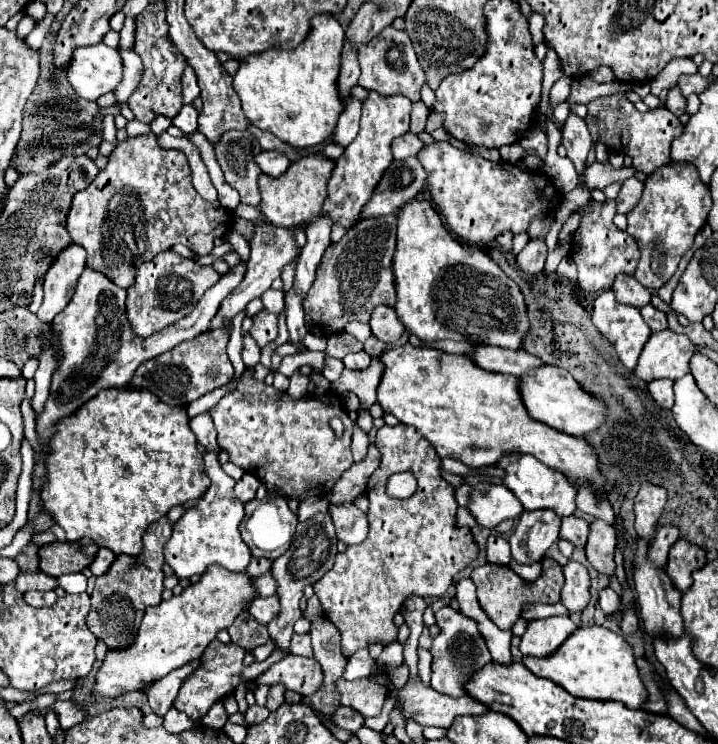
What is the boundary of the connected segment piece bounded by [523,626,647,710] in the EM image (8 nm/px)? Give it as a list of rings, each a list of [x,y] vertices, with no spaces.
[[[603,626],[579,628],[561,644],[555,656],[549,656],[547,660],[523,658],[523,664],[535,676],[561,684],[571,696],[591,700],[617,700],[627,704],[627,708],[637,710],[647,702],[647,690],[635,664],[633,646],[621,634],[615,634]]]

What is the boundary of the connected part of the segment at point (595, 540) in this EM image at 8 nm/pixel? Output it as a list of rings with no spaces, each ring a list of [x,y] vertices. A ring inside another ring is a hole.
[[[595,520],[591,524],[589,540],[587,540],[587,560],[591,566],[601,572],[611,576],[615,572],[615,562],[613,562],[613,550],[615,550],[615,528],[603,520]]]

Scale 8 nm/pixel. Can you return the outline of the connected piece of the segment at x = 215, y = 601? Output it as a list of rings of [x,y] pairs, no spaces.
[[[209,568],[207,576],[203,576],[197,584],[191,584],[189,588],[185,588],[179,596],[173,596],[167,602],[161,602],[159,606],[147,608],[141,628],[133,640],[131,646],[123,648],[123,650],[109,650],[99,672],[95,678],[95,688],[93,688],[93,696],[97,700],[113,700],[121,694],[133,692],[133,690],[143,690],[145,686],[149,686],[155,680],[161,680],[163,676],[167,676],[171,670],[181,668],[183,664],[201,658],[201,654],[205,652],[205,648],[215,640],[219,630],[225,630],[233,624],[233,620],[239,616],[241,606],[245,600],[251,600],[255,596],[255,588],[251,586],[251,578],[245,572],[227,572],[225,568]]]

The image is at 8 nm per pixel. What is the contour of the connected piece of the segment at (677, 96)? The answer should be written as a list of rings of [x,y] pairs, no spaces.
[[[671,88],[671,90],[669,90],[669,96],[667,96],[665,106],[667,106],[675,116],[681,116],[681,114],[685,114],[687,98],[681,94],[681,90],[679,90],[679,88]]]

